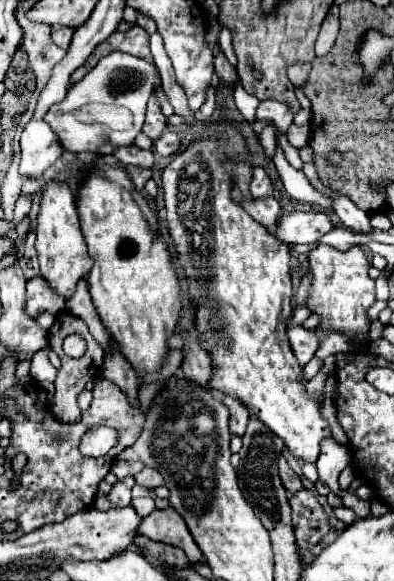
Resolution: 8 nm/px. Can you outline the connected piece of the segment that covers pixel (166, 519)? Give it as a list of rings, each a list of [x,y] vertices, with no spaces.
[[[172,506],[164,508],[164,510],[156,508],[152,514],[142,518],[142,522],[138,526],[138,534],[146,536],[150,540],[156,540],[156,542],[174,544],[174,546],[182,548],[192,564],[204,562],[204,556],[202,556],[200,548],[196,546],[194,538],[190,536],[190,530],[188,530],[184,518]]]

